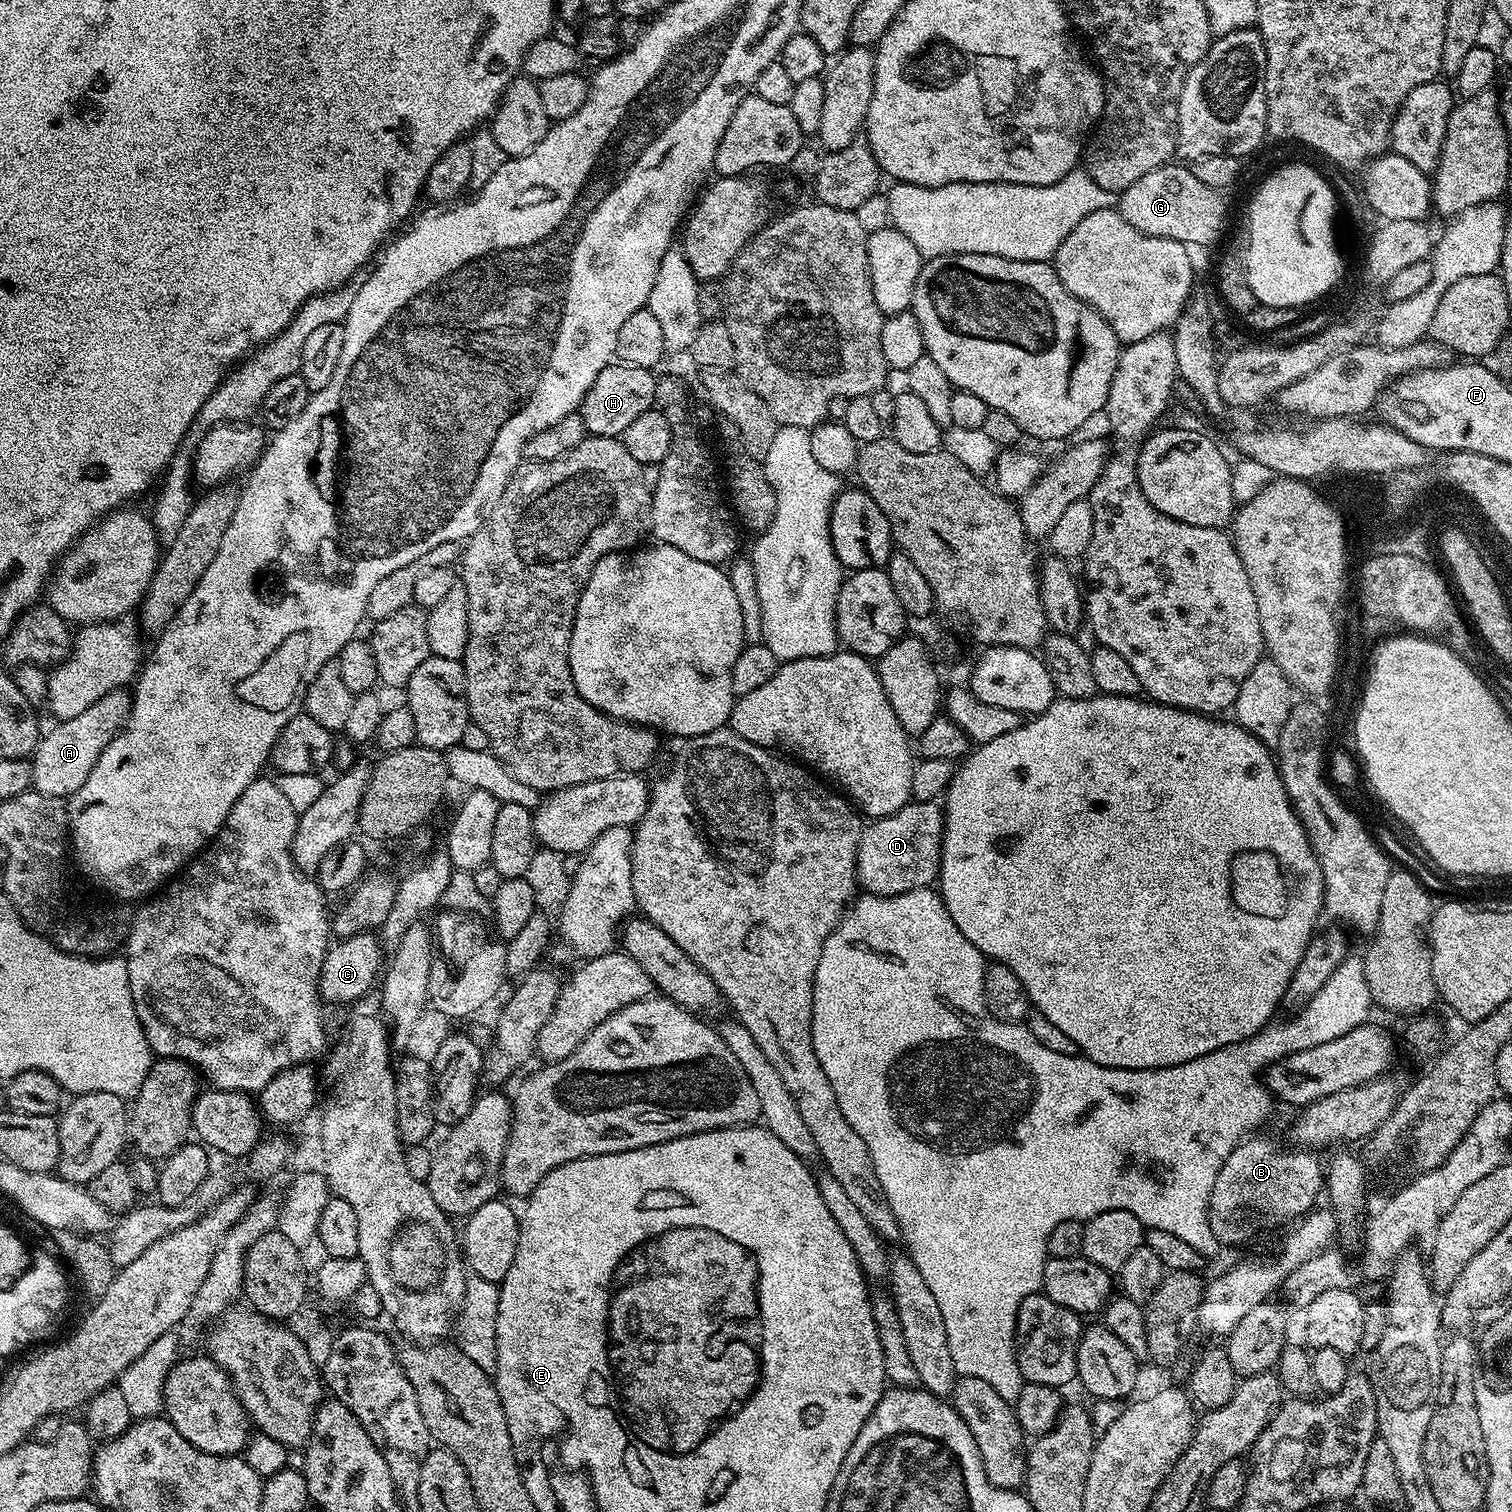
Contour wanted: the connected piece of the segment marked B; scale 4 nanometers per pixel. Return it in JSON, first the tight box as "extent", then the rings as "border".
{"extent":[1207,1134,1325,1246],"border":[[[1252,1134],[1241,1140],[1230,1158],[1222,1162],[1218,1178],[1214,1178],[1207,1221],[1214,1238],[1222,1246],[1244,1244],[1267,1228],[1276,1228],[1287,1220],[1295,1221],[1313,1211],[1315,1200],[1319,1196],[1321,1199],[1325,1169],[1322,1160],[1316,1157],[1319,1155],[1299,1146],[1283,1148],[1278,1141],[1260,1135]]]}

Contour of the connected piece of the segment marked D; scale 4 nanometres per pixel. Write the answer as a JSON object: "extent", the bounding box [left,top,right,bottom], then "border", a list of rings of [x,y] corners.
{"extent":[856,800,945,896],"border":[[[917,800],[889,816],[871,821],[863,829],[856,855],[856,879],[870,896],[897,896],[937,883],[944,841],[945,809],[930,800]]]}

